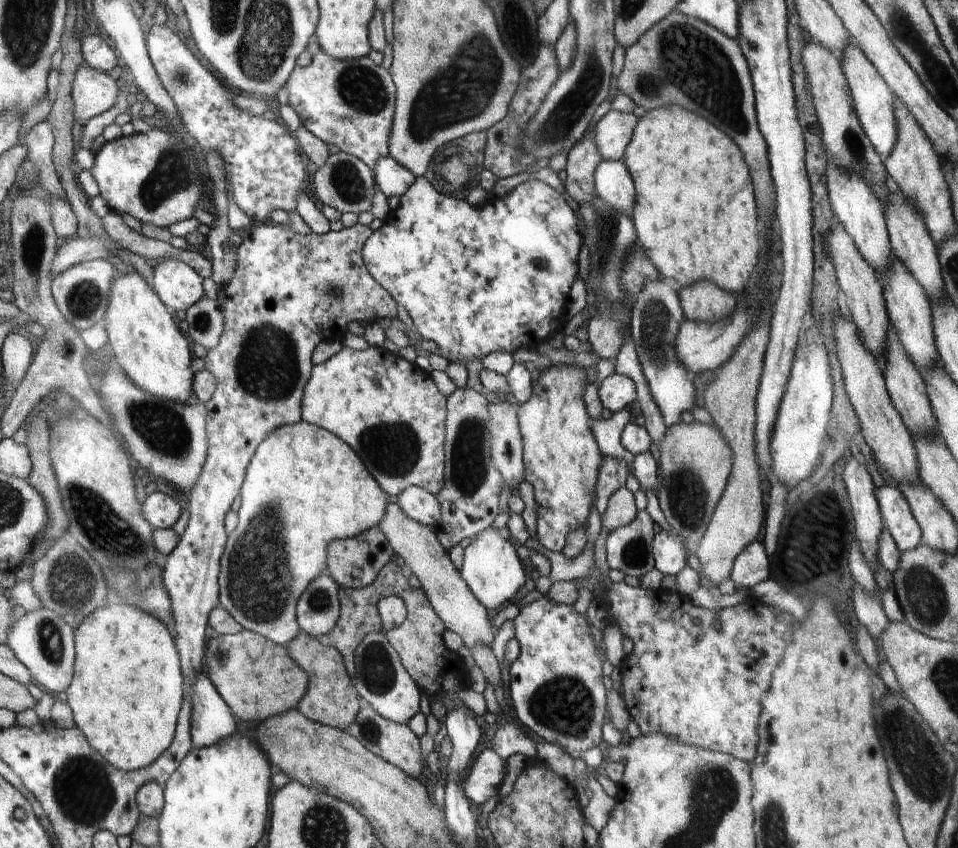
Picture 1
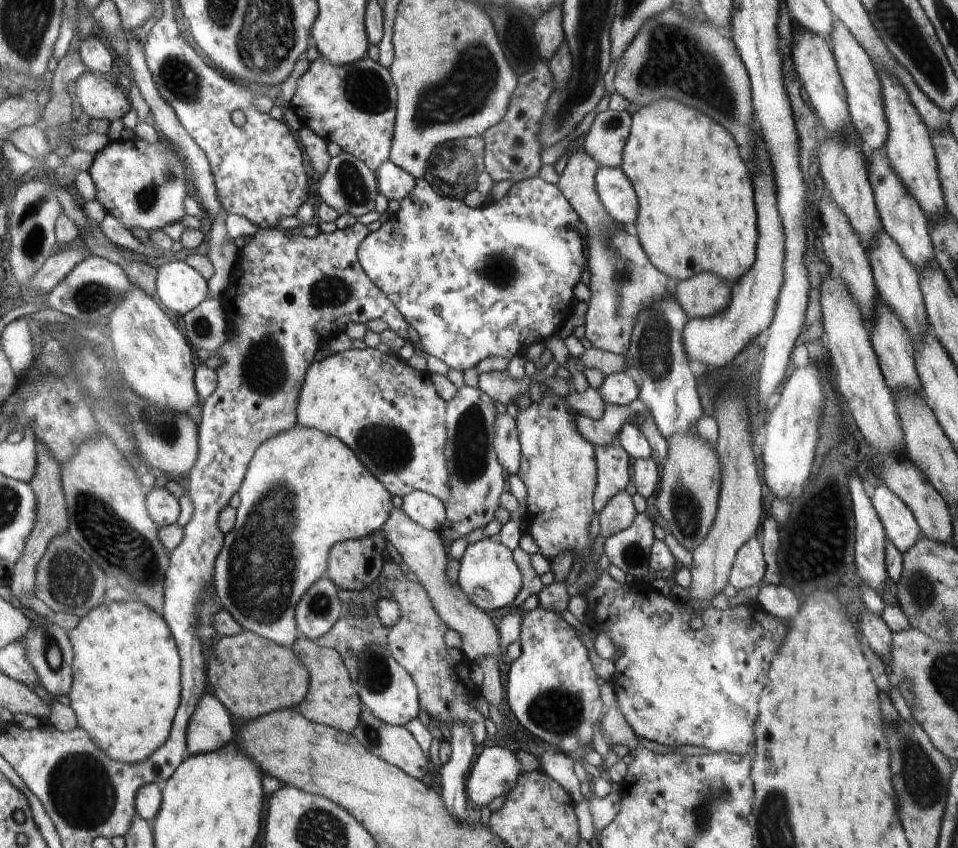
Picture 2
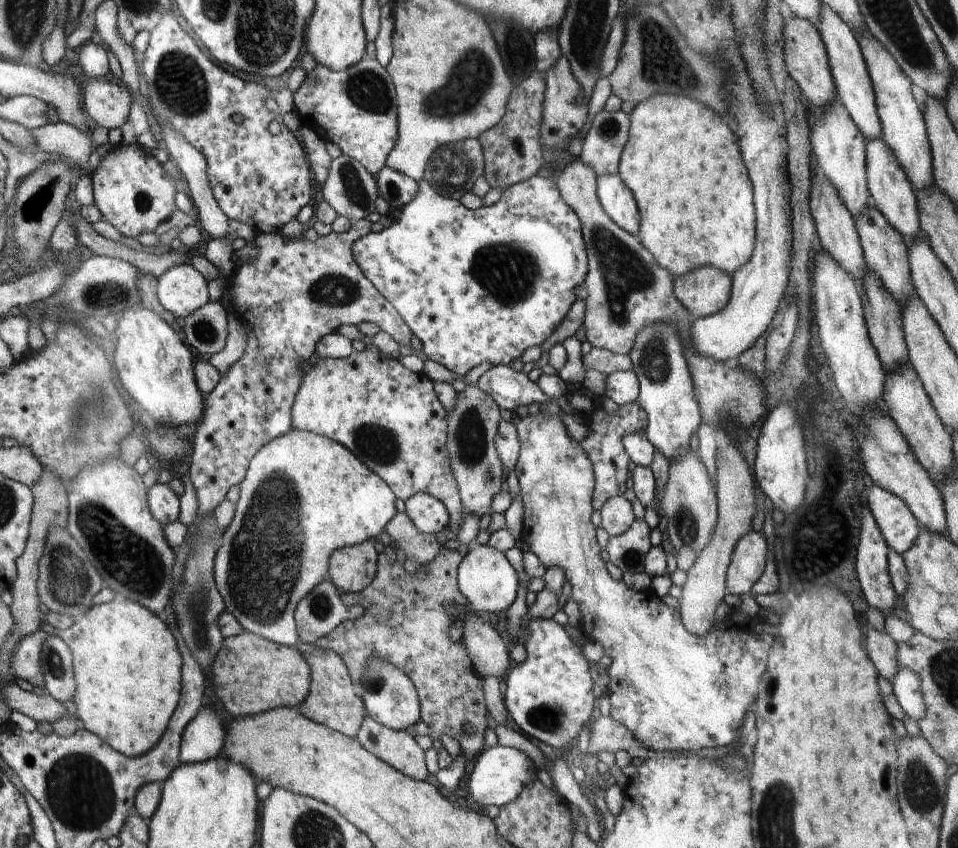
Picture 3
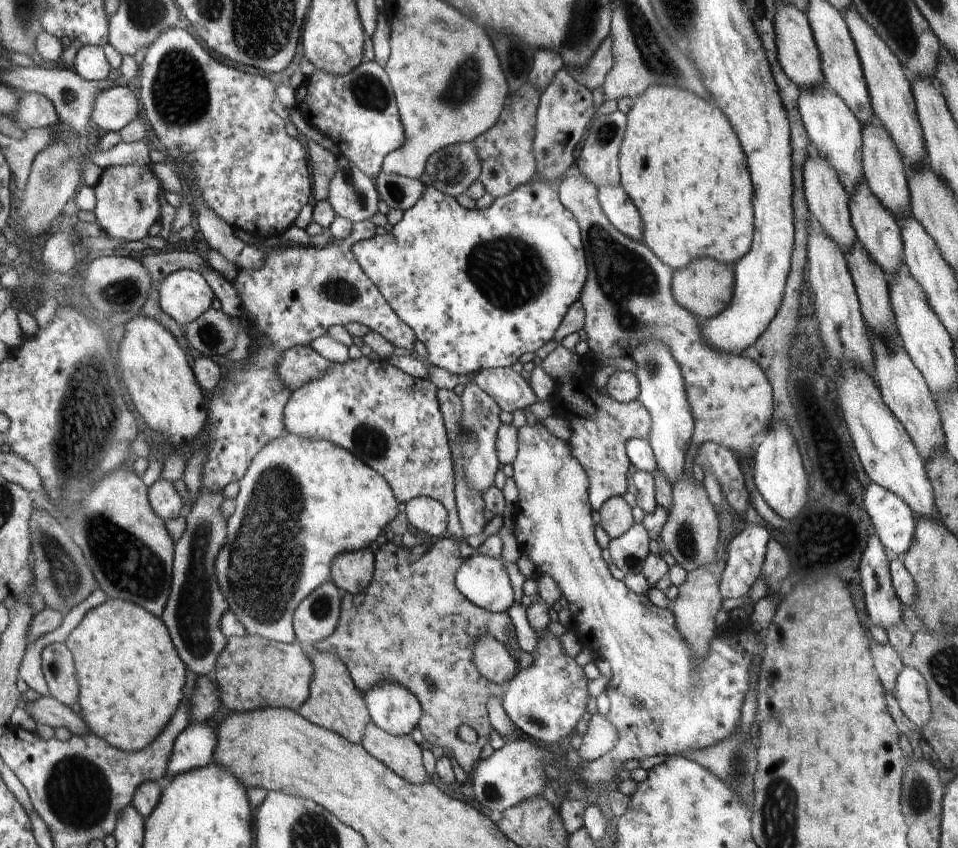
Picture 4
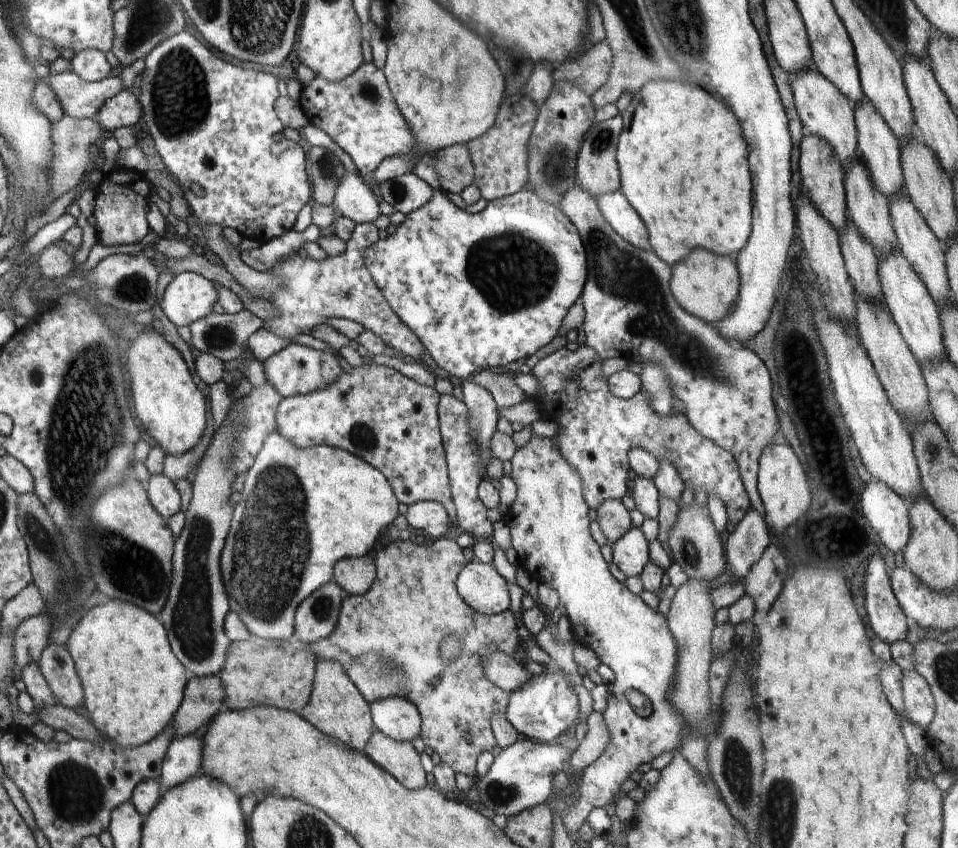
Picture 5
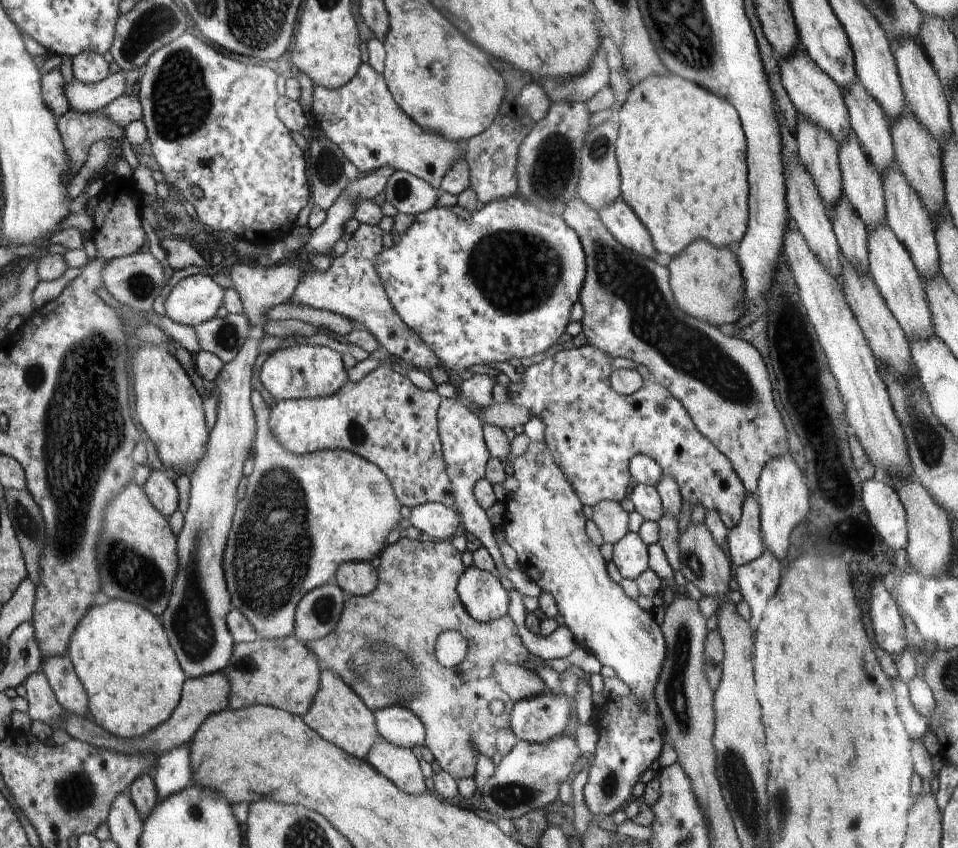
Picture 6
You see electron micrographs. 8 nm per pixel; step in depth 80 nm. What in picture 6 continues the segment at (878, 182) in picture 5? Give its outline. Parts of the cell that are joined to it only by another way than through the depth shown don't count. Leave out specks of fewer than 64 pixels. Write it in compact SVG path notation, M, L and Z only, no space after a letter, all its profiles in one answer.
M856 78L852 87L844 87L843 97L846 108L848 109L849 121L852 130L856 133L862 148L866 151L868 158L877 168L880 174L887 171L895 158L893 151L893 140L889 127L889 120L883 111L883 108L877 103L877 100L867 92L860 79Z

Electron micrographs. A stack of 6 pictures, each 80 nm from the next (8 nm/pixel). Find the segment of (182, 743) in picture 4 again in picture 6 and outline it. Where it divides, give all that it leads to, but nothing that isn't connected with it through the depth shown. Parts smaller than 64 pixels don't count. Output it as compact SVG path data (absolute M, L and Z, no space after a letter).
M188 742L156 758L153 781L158 801L163 801L194 784L192 745Z

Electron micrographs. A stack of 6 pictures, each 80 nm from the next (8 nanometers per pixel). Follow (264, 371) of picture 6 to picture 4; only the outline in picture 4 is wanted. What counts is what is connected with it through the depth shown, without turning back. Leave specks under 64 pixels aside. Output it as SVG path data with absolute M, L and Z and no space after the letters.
M294 347L280 360L280 374L294 392L312 381L322 378L333 363L316 353L312 347Z

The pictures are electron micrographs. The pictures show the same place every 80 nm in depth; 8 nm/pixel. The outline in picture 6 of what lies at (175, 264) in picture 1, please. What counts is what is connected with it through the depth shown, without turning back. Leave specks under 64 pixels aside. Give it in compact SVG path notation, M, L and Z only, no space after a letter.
M204 274L189 276L178 282L166 296L166 316L174 322L185 324L191 327L198 326L216 317L216 310L224 304L225 288L211 277Z

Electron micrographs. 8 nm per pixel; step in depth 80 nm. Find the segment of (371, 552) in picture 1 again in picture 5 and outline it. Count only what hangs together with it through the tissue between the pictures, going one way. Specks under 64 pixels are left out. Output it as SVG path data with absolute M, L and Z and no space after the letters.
M370 556L346 557L336 564L333 580L350 595L364 594L377 580L374 563Z

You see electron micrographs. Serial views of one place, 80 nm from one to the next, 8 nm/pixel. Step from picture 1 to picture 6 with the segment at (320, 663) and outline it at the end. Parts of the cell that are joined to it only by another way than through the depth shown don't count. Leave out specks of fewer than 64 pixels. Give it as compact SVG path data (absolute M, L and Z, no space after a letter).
M331 670L321 671L321 690L317 692L312 706L301 719L314 728L314 732L322 732L326 740L338 745L352 756L364 760L376 743L379 732L377 731L376 717L372 716L370 708L357 695L350 684L346 684L341 676Z

